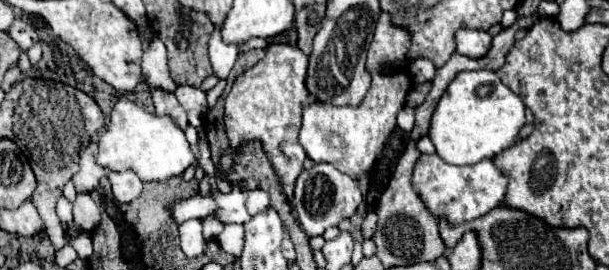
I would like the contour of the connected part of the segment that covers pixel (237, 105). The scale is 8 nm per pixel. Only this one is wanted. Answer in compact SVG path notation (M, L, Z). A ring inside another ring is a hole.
M269 43L265 47L265 57L245 73L237 77L233 83L227 99L225 99L225 133L227 133L227 151L223 151L219 159L219 169L223 173L229 173L233 169L233 159L235 153L247 143L259 139L263 143L263 149L269 151L269 161L273 163L275 171L279 173L279 179L283 183L283 189L287 197L293 195L293 185L299 173L303 171L303 161L305 161L305 151L299 145L299 129L301 129L301 103L307 99L307 89L305 89L305 73L307 73L307 55L291 45L279 45L279 43Z

